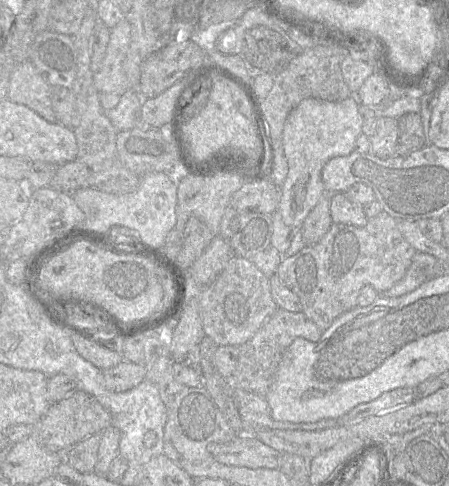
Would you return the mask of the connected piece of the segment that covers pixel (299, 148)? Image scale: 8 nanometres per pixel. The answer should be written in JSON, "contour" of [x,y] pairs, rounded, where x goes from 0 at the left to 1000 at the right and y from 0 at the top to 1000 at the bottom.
{"contour":[[[791,195],[762,208],[682,202],[644,233],[628,278],[641,358],[626,385],[628,405],[617,430],[633,461],[670,469],[679,449],[726,399],[715,366],[722,340],[744,323],[784,315],[804,276],[806,239],[802,212]]]}

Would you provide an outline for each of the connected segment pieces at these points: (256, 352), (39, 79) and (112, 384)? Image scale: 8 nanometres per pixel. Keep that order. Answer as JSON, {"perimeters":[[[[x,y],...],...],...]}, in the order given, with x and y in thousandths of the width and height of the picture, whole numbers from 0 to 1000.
{"perimeters":[[[[619,634],[557,700],[530,714],[528,751],[517,780],[508,784],[519,794],[590,817],[608,788],[630,728],[648,706],[664,693],[706,704],[715,695],[717,685],[719,681],[686,656],[673,640],[646,642]]],[[[65,121],[27,146],[18,204],[65,220],[111,253],[127,253],[114,212],[114,177]]],[[[272,743],[227,761],[234,796],[252,807],[276,807],[303,796],[325,778],[325,761],[312,747]]]]}

